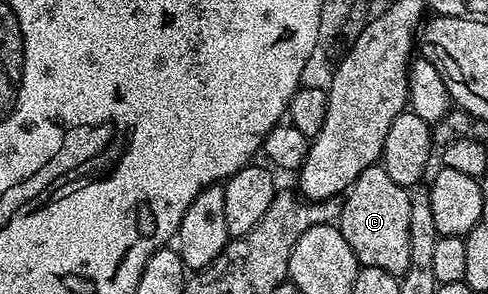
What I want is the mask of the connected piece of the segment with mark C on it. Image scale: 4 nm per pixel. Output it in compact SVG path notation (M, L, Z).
M382 165L365 169L365 173L359 175L342 200L337 226L362 266L385 269L396 277L409 269L410 204L408 188L397 185Z

